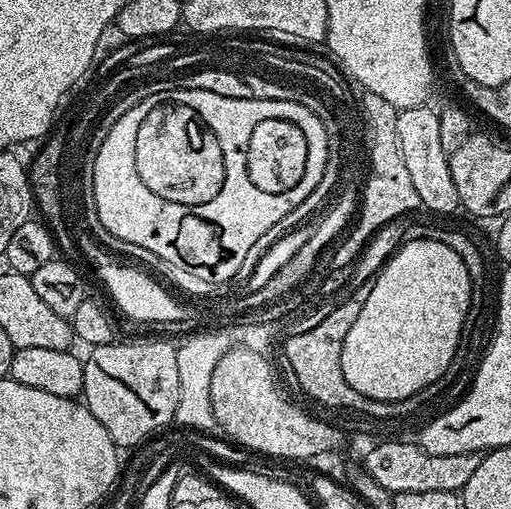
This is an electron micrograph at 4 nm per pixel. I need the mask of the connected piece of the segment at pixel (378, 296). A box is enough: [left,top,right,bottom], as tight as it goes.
[341,239,471,403]

